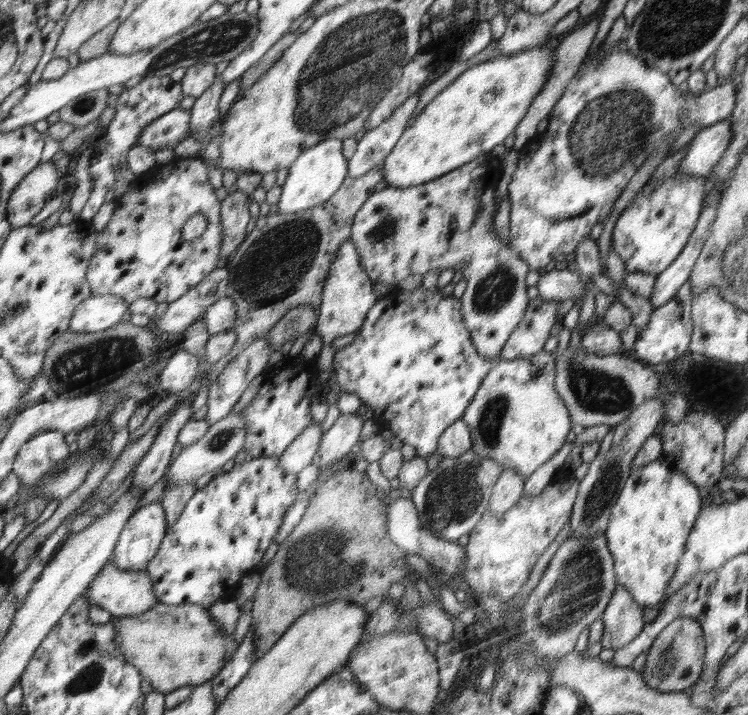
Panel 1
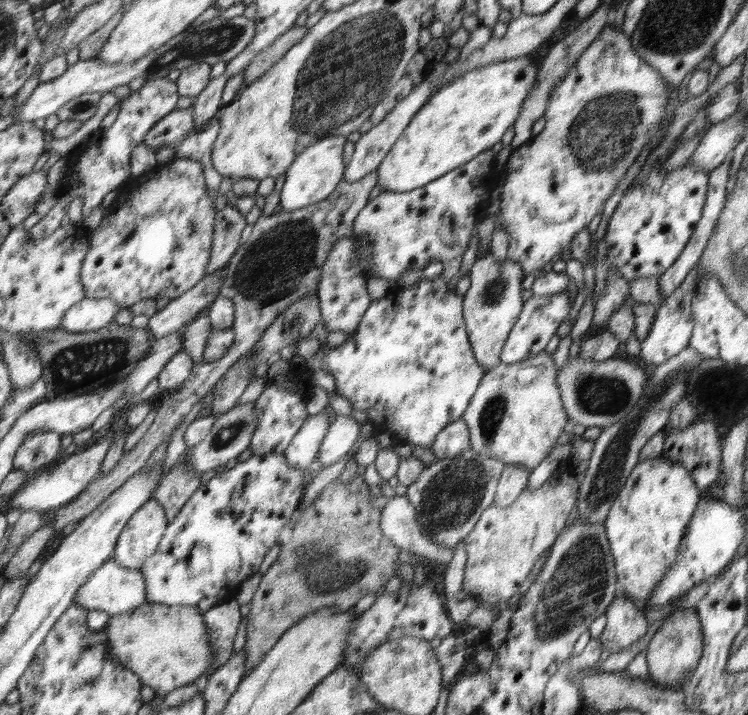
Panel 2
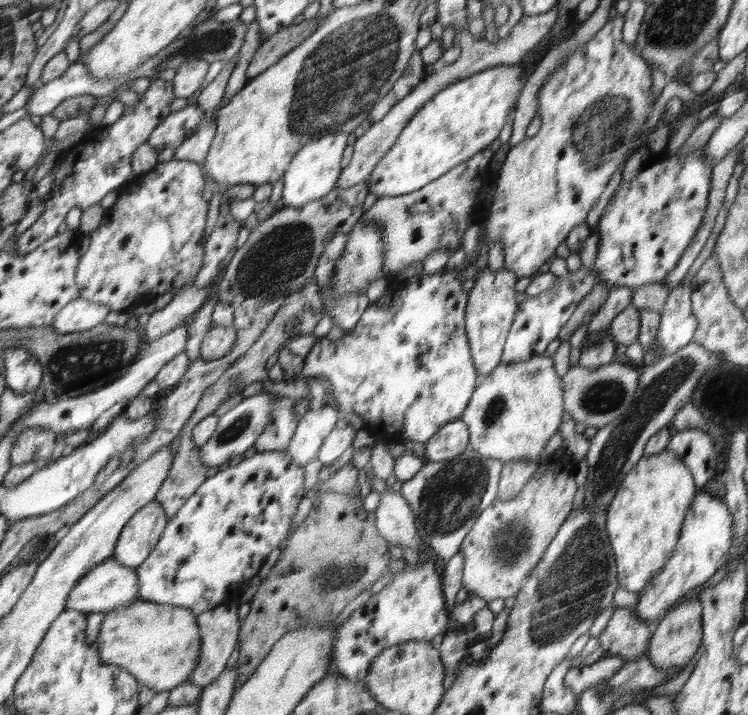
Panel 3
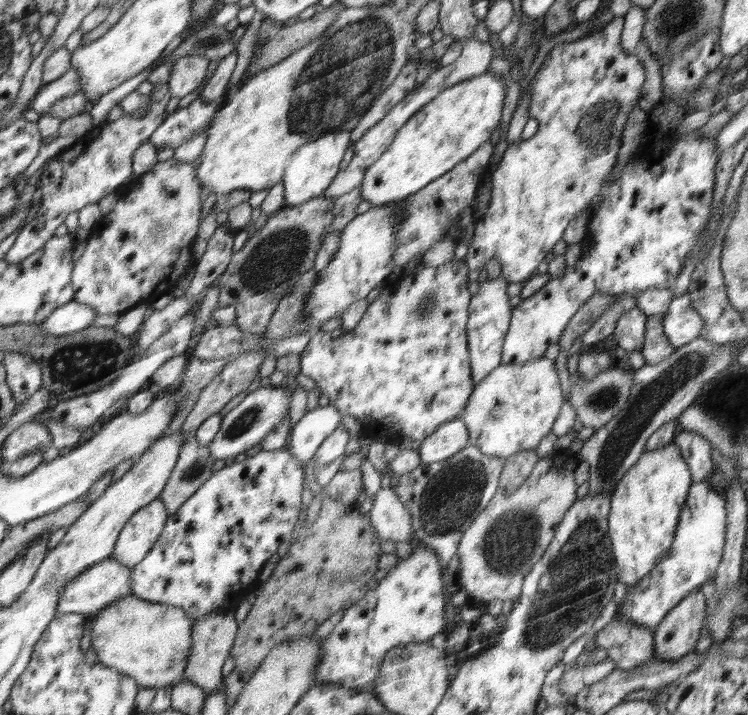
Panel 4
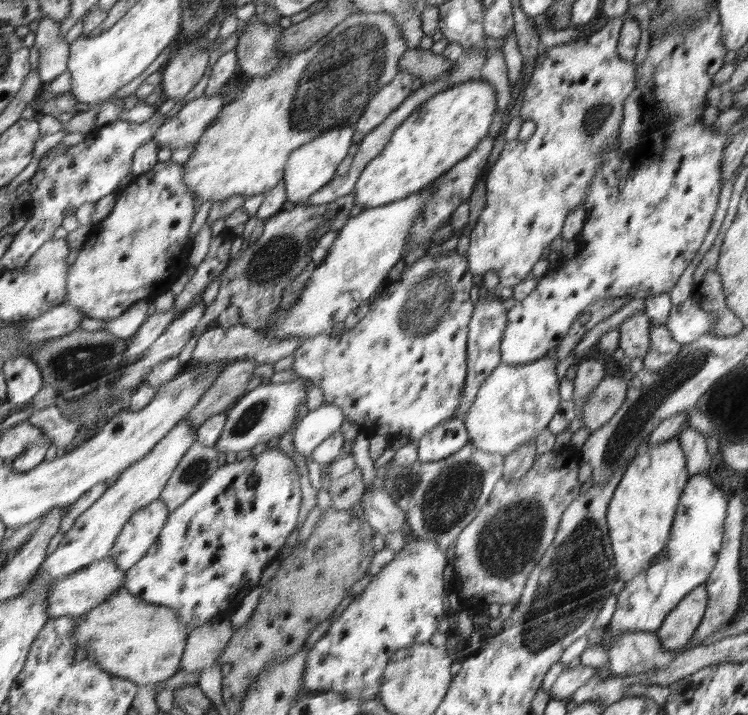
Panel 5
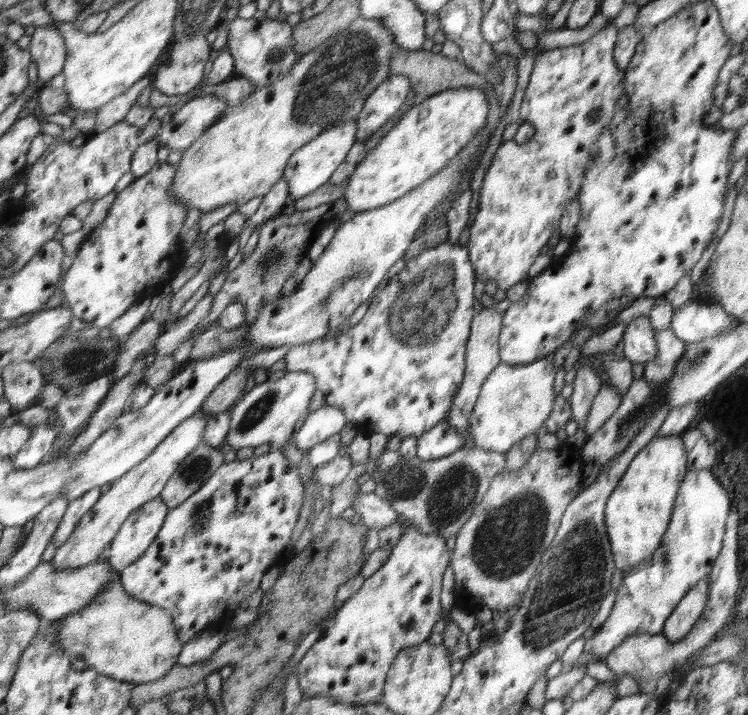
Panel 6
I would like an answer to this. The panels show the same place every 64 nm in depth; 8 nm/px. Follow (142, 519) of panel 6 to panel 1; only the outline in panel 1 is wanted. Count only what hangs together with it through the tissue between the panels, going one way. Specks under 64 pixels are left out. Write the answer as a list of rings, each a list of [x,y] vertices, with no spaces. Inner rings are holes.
[[[160,500],[138,509],[122,533],[113,561],[124,570],[146,571],[160,552],[167,528]]]

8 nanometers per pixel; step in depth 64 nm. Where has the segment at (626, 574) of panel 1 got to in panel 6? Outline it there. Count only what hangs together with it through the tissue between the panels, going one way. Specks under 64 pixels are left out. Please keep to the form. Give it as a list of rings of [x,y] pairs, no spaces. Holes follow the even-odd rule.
[[[680,434],[655,436],[640,450],[640,454],[636,454],[636,462],[632,462],[632,466],[628,465],[628,474],[623,474],[624,482],[620,482],[620,490],[611,495],[607,533],[612,541],[618,570],[635,569],[660,548],[664,532],[670,524],[674,502],[688,470],[684,445]]]

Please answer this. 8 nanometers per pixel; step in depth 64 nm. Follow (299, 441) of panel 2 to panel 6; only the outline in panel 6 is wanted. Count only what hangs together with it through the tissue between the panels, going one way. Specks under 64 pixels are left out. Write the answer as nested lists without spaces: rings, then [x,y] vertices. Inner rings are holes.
[[[322,406],[301,421],[292,439],[298,450],[305,454],[318,442],[326,440],[330,435],[340,433],[346,422],[344,412],[340,408]]]

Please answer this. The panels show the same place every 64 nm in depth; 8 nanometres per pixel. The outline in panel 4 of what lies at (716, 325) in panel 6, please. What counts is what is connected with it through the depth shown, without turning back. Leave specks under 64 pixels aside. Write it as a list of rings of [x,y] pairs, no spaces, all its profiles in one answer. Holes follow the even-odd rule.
[[[688,291],[680,296],[673,295],[663,318],[664,334],[668,336],[667,342],[672,347],[678,349],[695,341],[704,324],[705,319],[695,310]]]

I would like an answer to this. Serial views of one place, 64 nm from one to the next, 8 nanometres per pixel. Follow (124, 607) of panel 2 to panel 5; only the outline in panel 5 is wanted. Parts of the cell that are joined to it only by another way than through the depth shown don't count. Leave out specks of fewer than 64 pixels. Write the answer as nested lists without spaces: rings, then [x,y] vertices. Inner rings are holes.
[[[106,558],[72,574],[71,577],[64,577],[64,580],[54,580],[50,594],[48,594],[50,597],[50,608],[48,608],[50,617],[53,619],[68,615],[82,617],[84,614],[92,612],[100,604],[104,604],[106,600],[116,596],[116,592],[126,588],[126,576],[128,576],[128,571],[122,569],[116,559]]]

